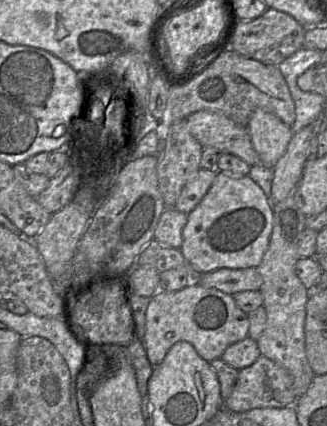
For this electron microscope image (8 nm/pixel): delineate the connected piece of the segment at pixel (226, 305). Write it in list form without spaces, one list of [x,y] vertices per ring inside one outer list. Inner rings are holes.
[[[191,282],[178,291],[158,290],[150,298],[145,312],[143,344],[153,367],[161,364],[167,351],[179,341],[192,344],[202,359],[211,362],[219,359],[229,345],[247,338],[248,330],[249,315],[236,305],[233,295]]]

